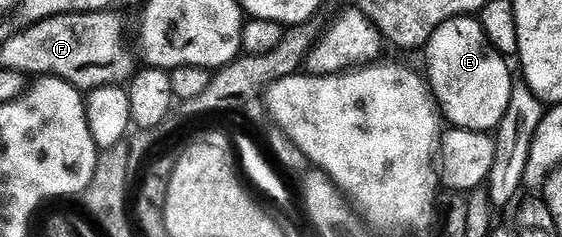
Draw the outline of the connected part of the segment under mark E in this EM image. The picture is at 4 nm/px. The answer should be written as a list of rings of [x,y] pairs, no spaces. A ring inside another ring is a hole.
[[[477,16],[457,17],[448,19],[448,23],[440,23],[436,31],[432,31],[432,39],[424,46],[426,53],[426,73],[428,88],[441,110],[450,120],[449,124],[455,129],[471,129],[477,133],[490,133],[497,130],[504,119],[505,113],[512,105],[510,96],[514,93],[514,81],[510,78],[507,58],[494,50],[493,45],[486,38],[486,32],[481,20]]]

